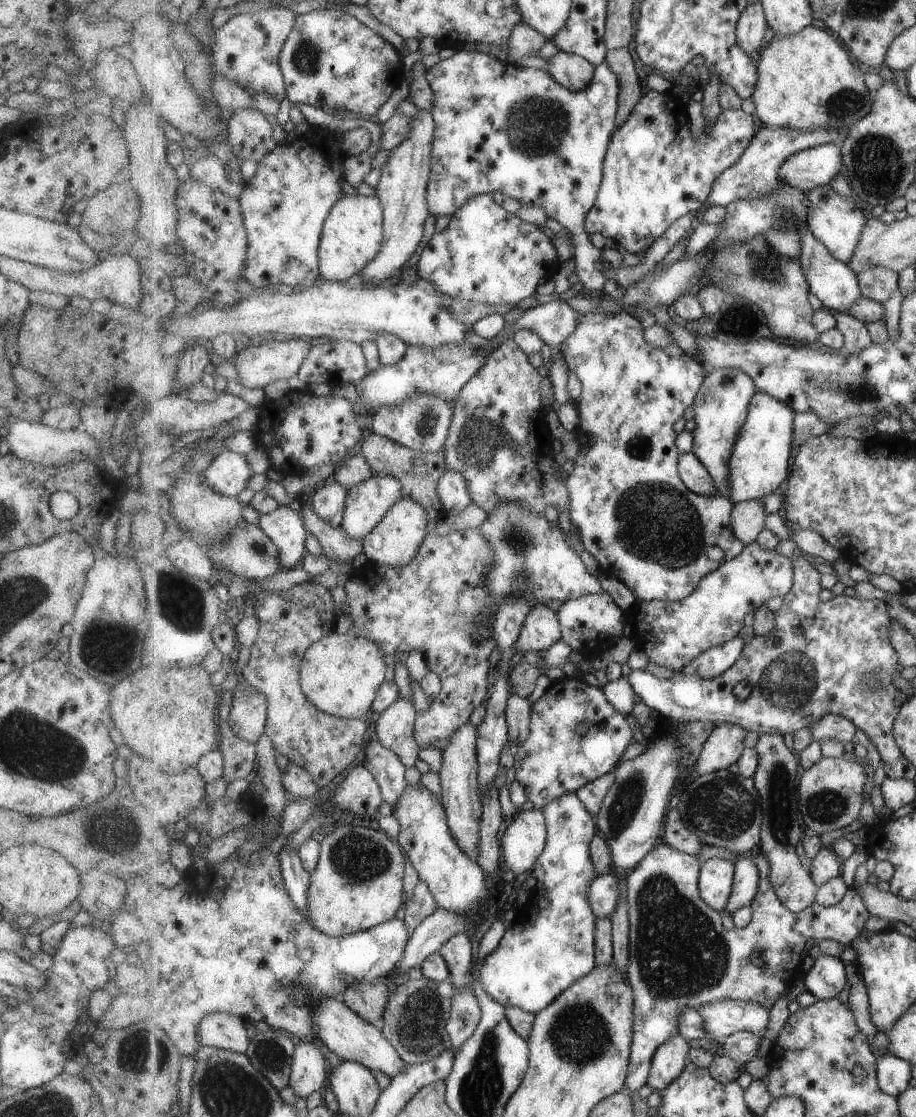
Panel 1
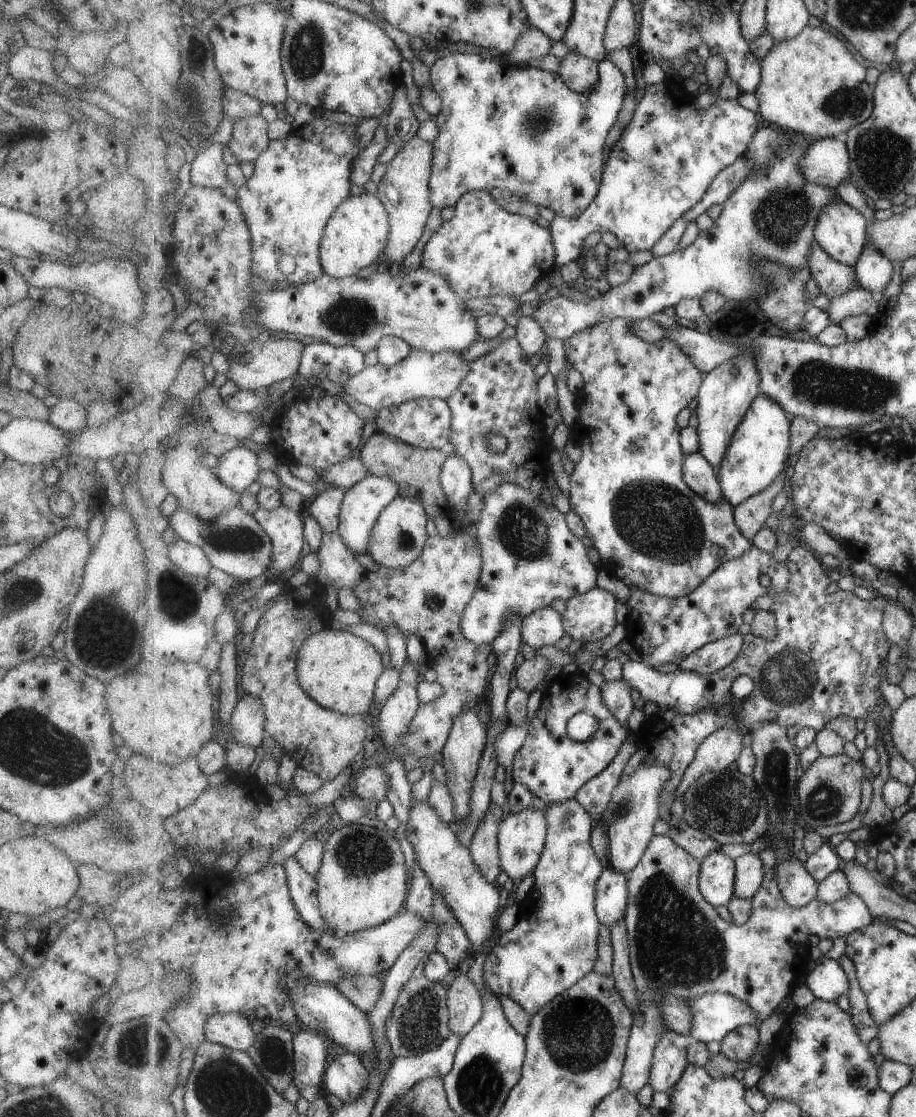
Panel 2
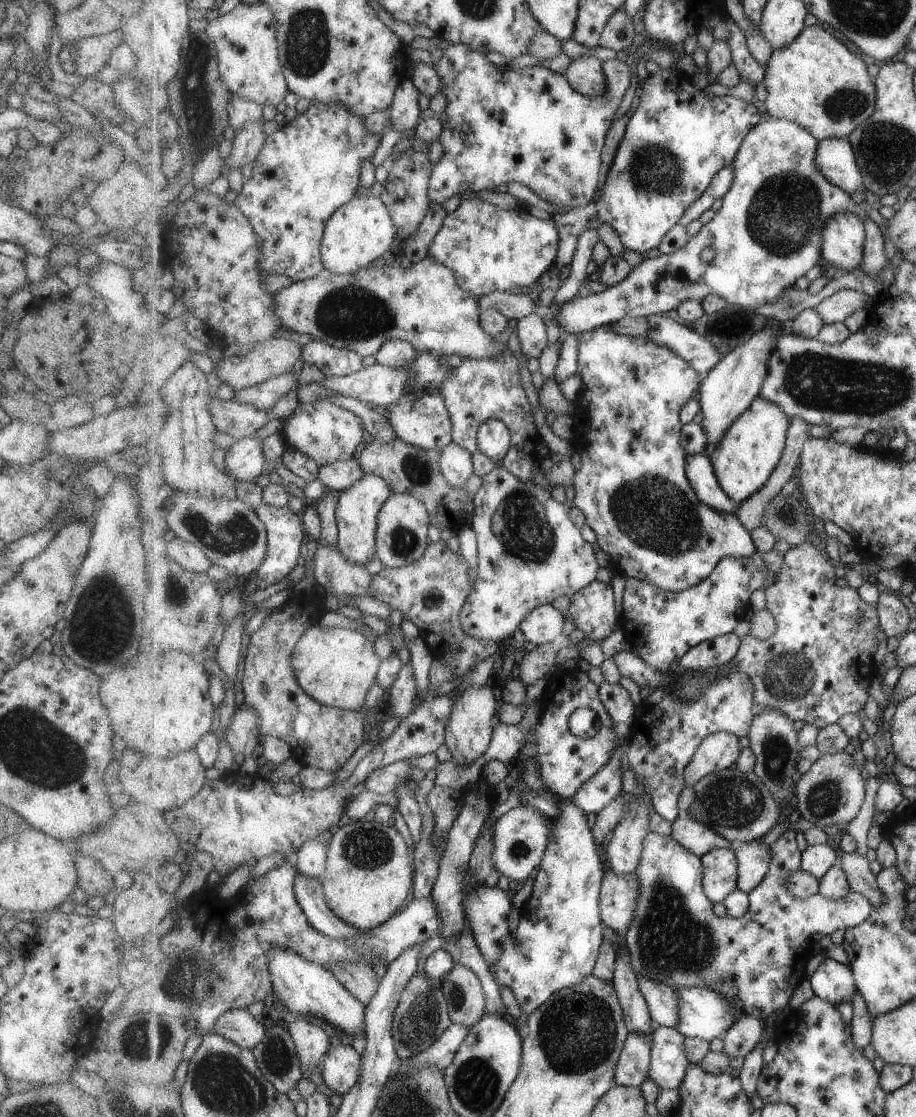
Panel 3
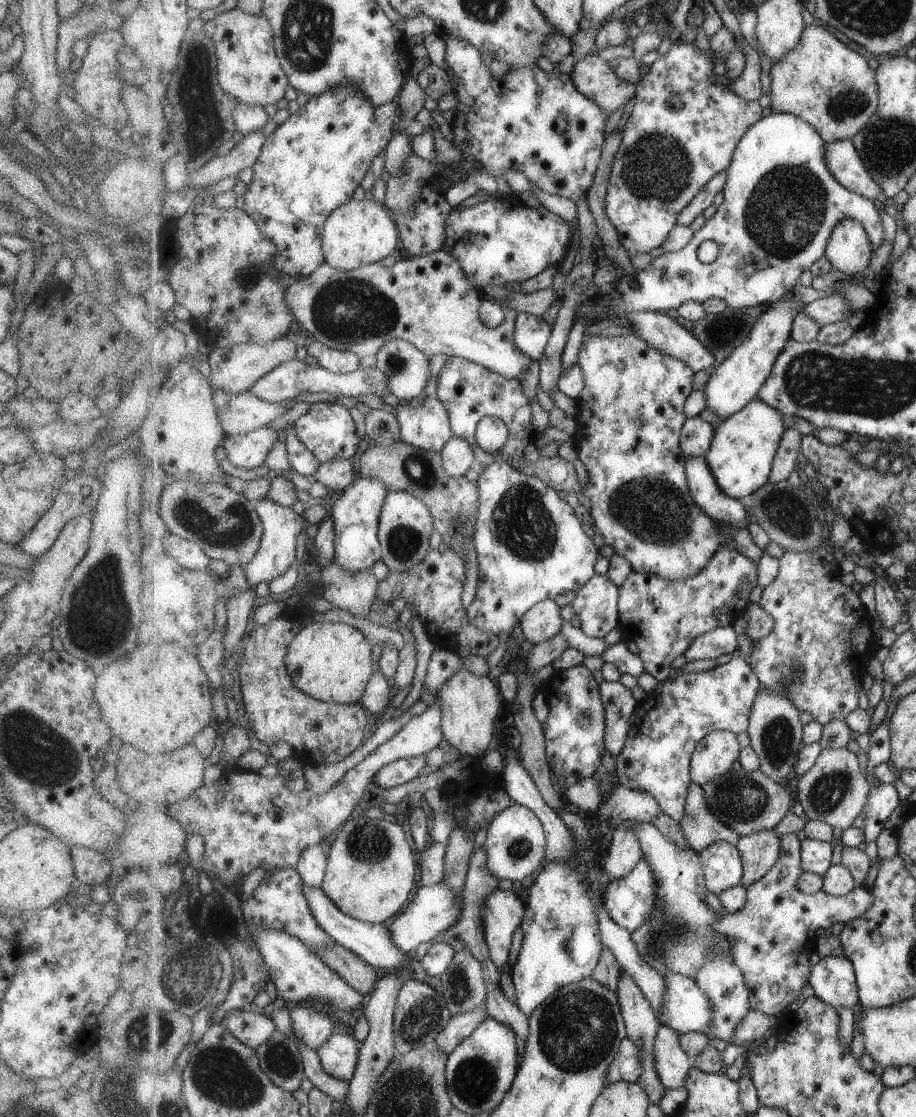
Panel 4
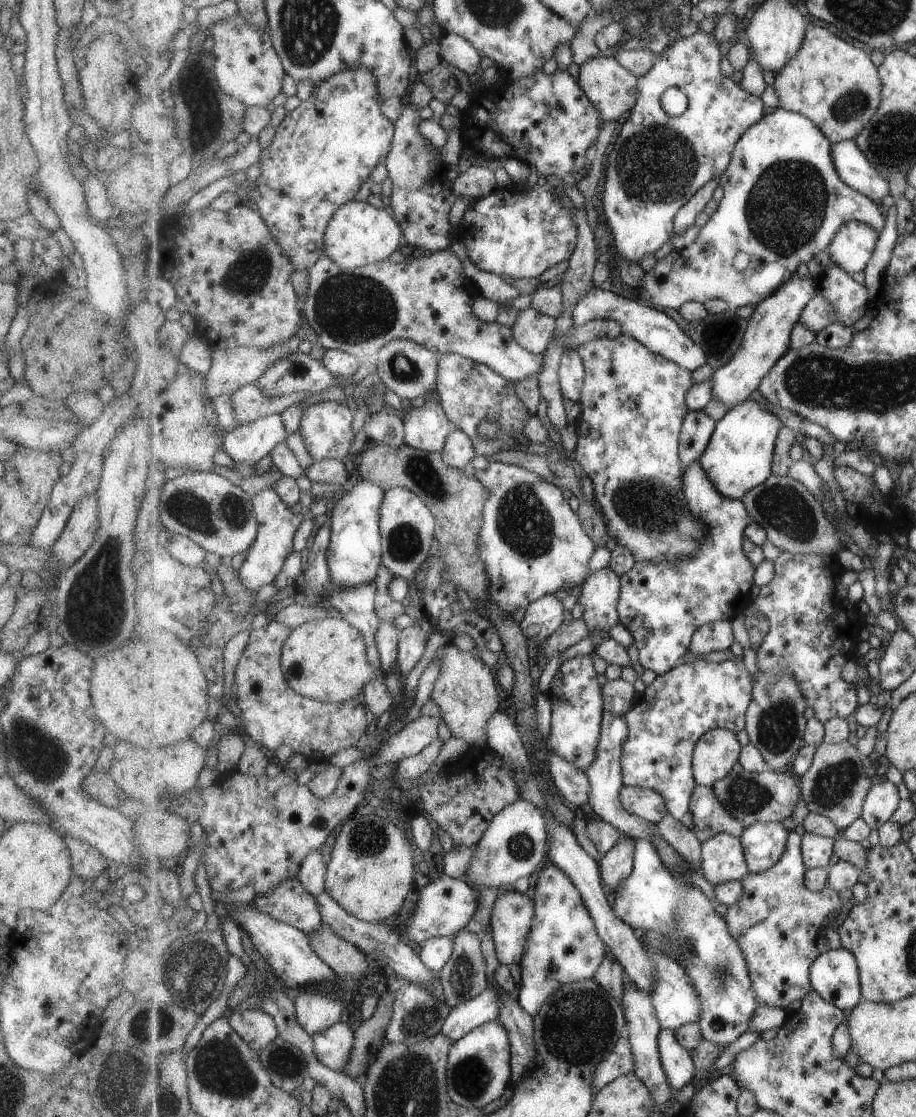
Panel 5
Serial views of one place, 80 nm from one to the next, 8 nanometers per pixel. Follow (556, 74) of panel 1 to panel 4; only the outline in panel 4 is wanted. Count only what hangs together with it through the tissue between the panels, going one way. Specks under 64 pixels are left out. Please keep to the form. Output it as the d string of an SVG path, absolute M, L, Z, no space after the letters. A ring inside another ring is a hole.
M595 55L581 59L571 74L577 91L583 93L609 114L636 96L637 85L622 81L609 62Z

